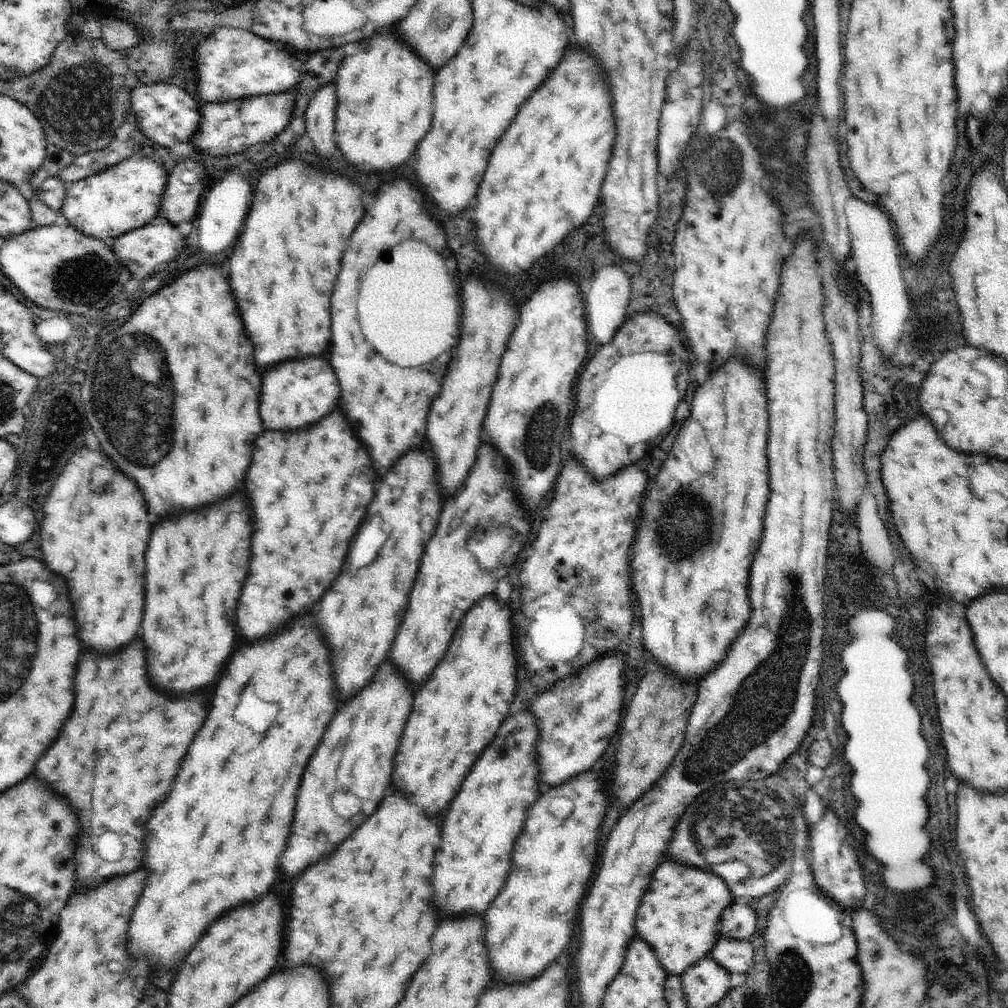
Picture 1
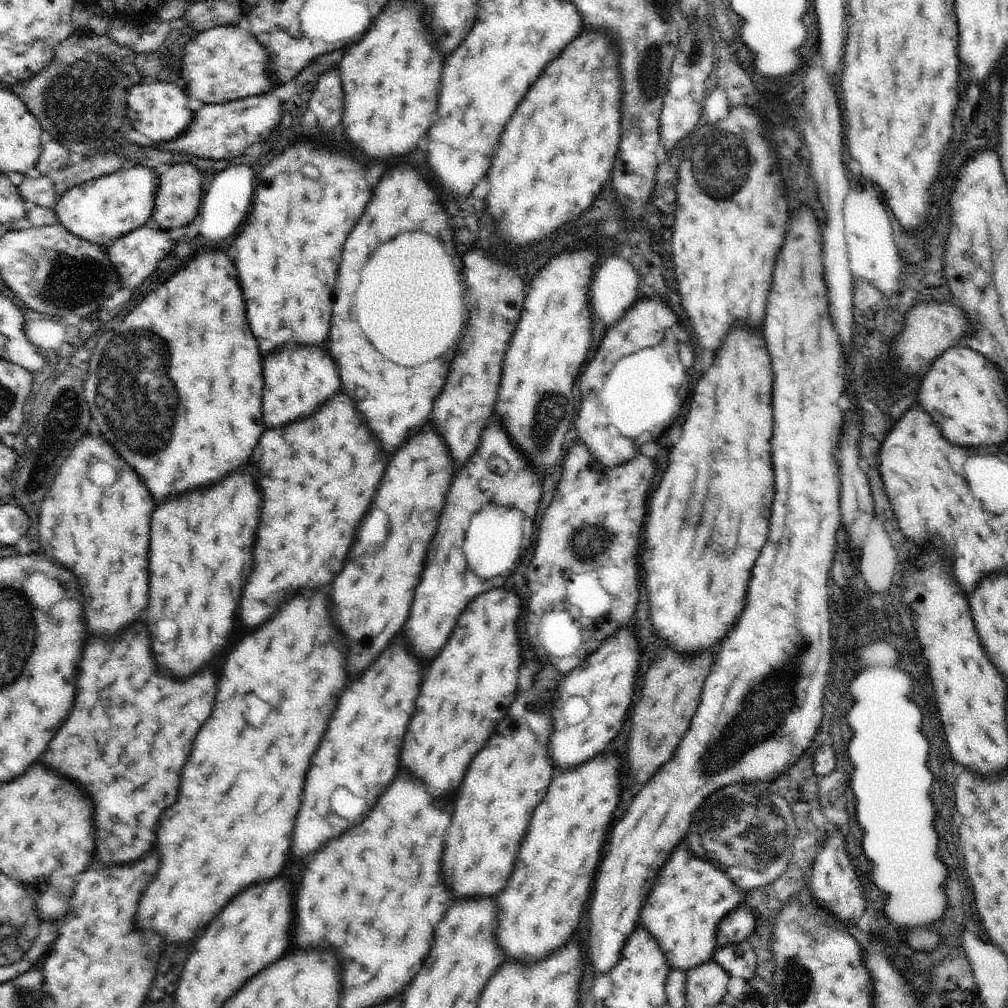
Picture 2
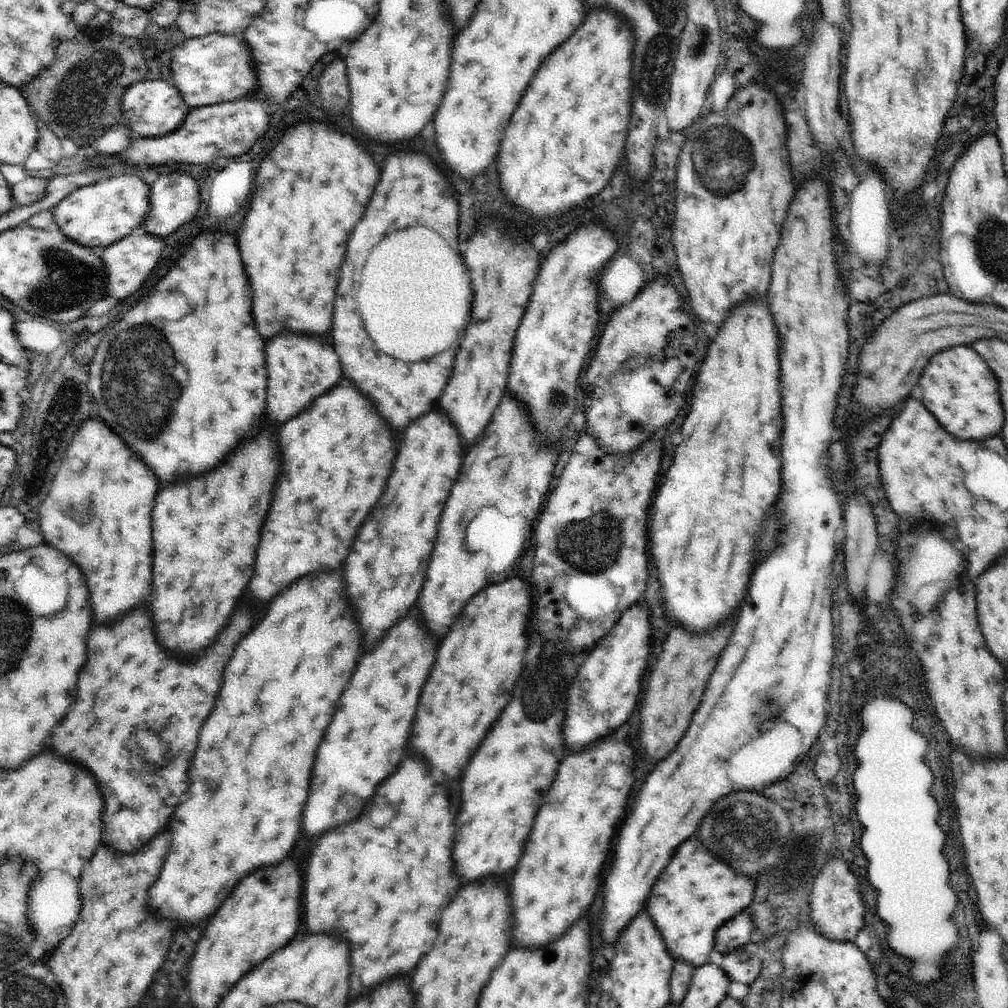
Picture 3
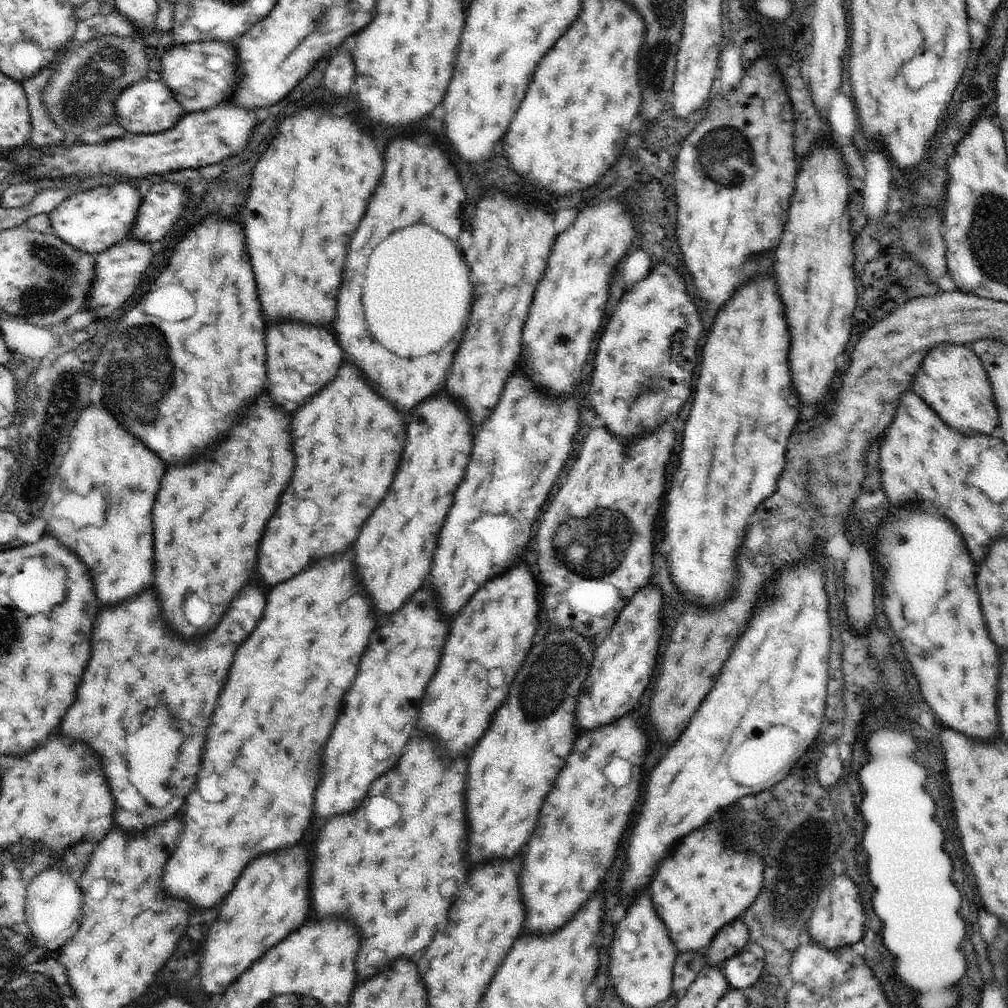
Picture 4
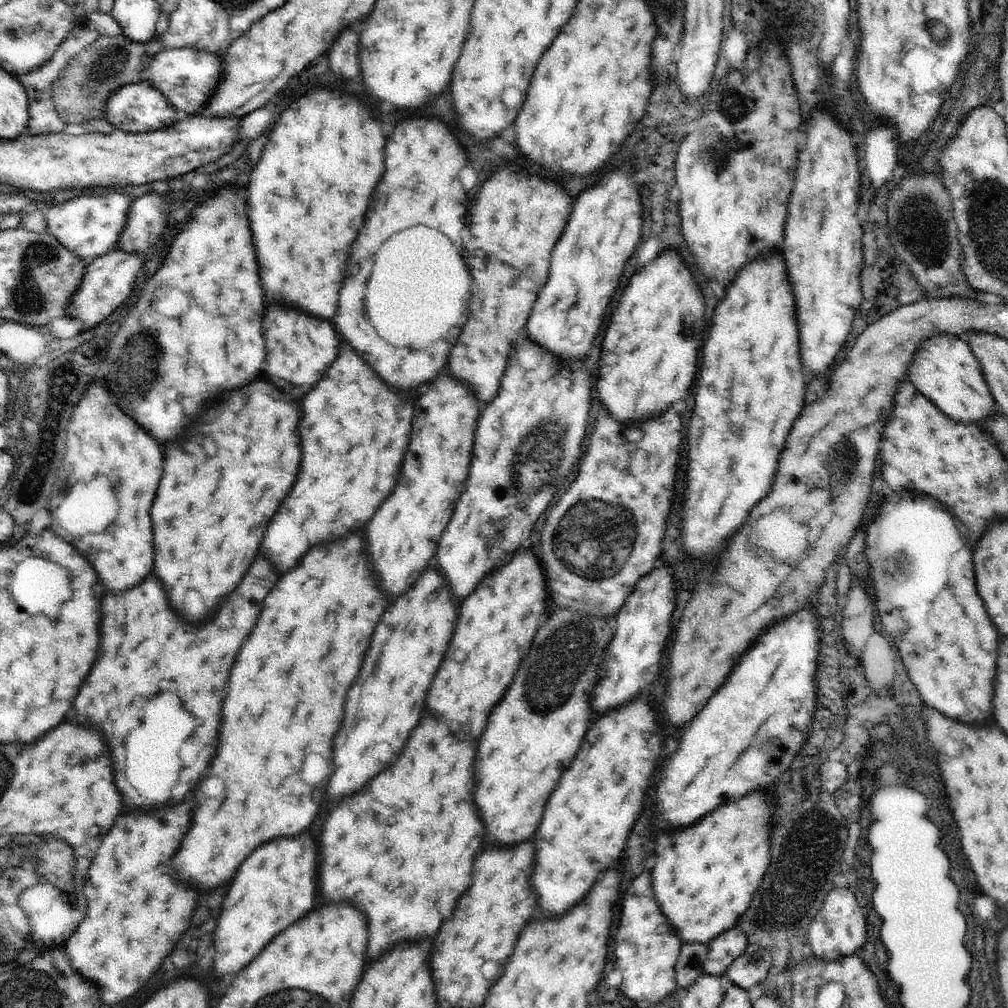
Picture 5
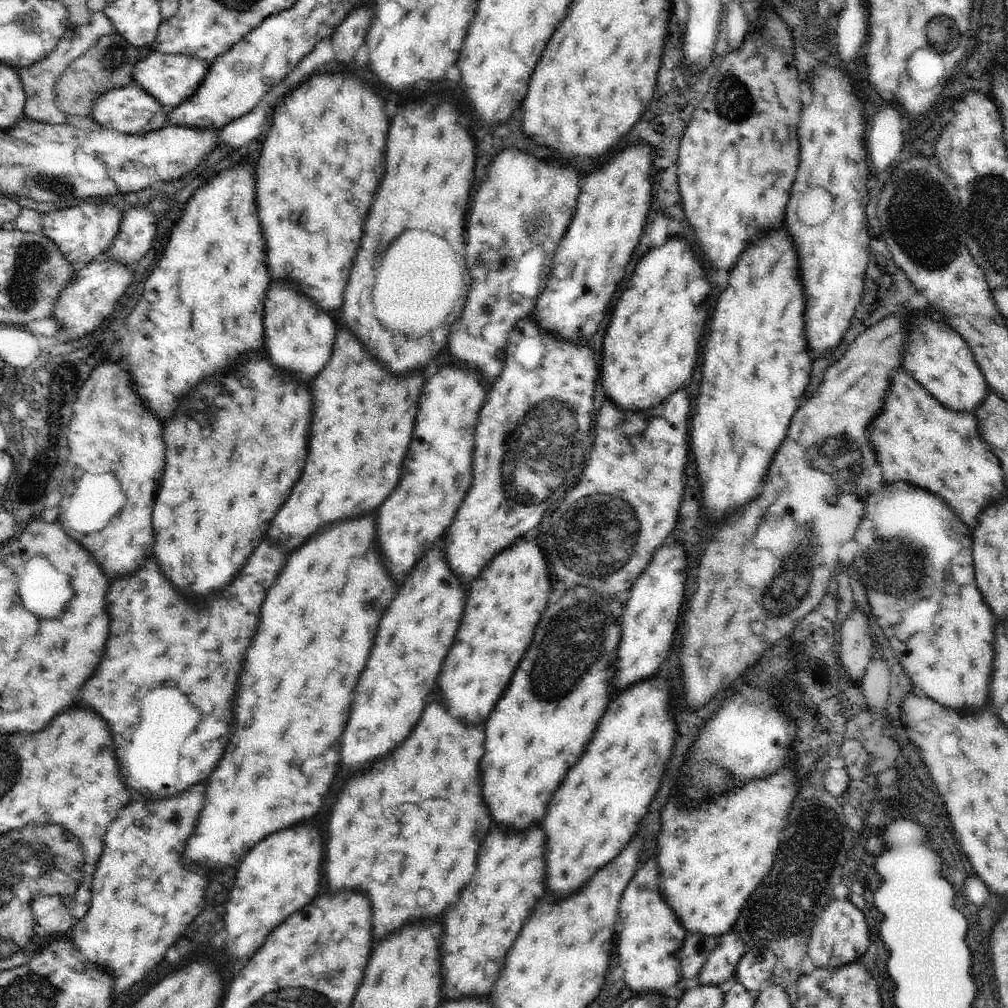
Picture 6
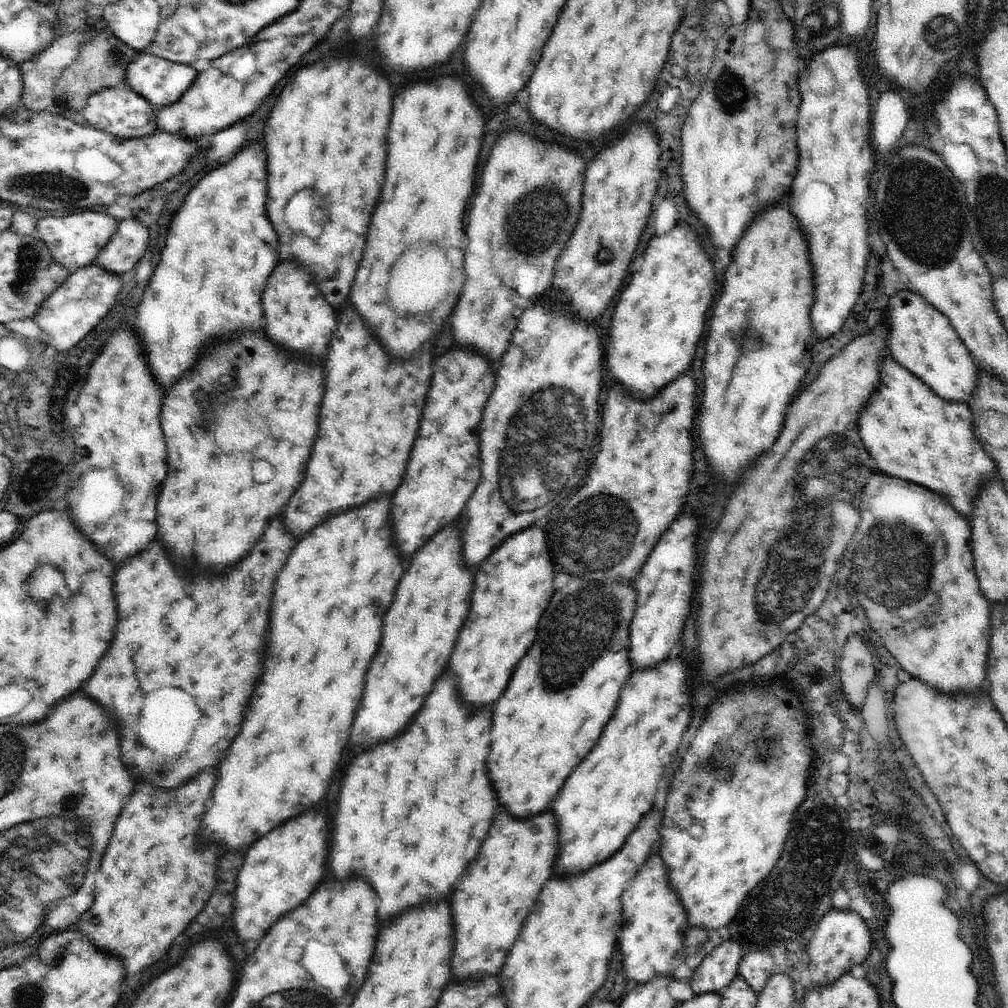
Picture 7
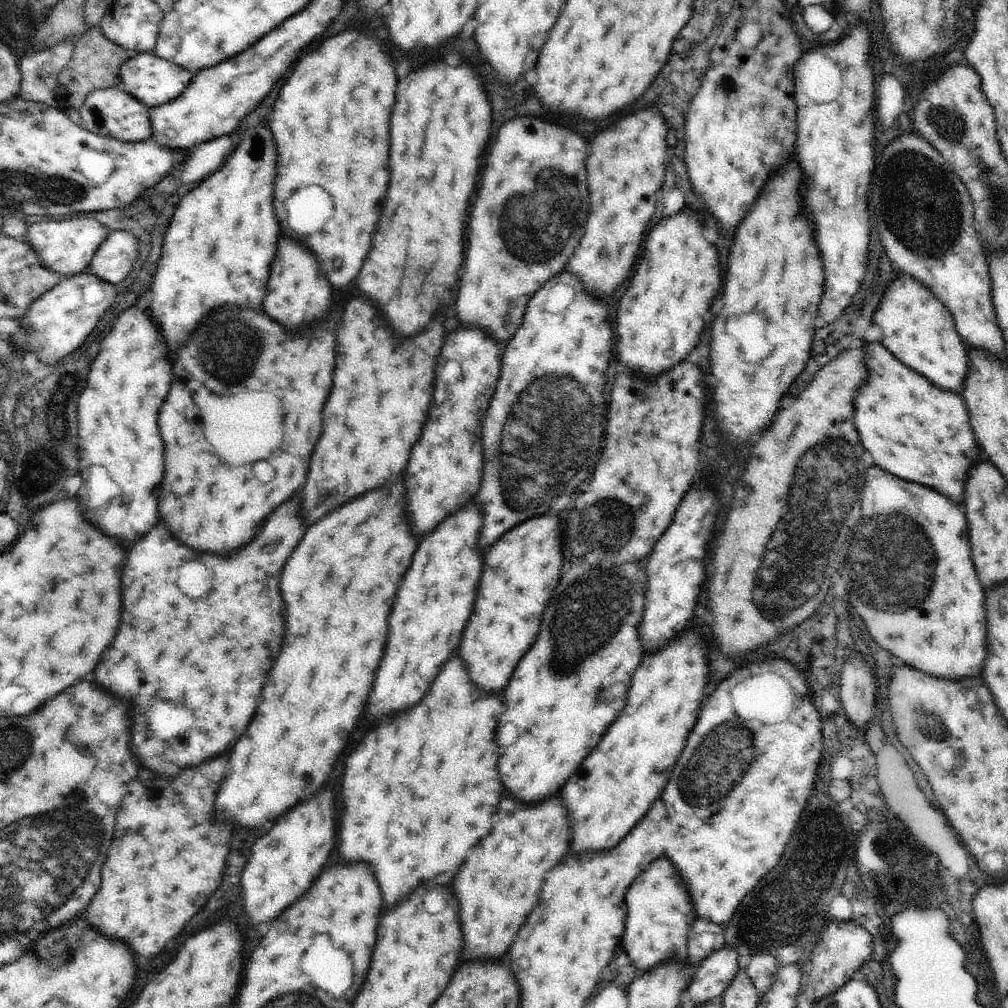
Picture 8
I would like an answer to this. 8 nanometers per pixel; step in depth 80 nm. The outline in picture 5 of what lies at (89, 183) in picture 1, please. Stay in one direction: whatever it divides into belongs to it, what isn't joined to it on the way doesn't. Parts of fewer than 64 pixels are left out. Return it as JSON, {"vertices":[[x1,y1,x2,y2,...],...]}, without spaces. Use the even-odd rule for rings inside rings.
{"vertices":[[106,192,106,196,80,196,76,194,56,202,45,213,47,232,72,251,72,254,90,263,104,253,108,253,117,243,119,234,125,229,128,211,133,200,122,192]]}

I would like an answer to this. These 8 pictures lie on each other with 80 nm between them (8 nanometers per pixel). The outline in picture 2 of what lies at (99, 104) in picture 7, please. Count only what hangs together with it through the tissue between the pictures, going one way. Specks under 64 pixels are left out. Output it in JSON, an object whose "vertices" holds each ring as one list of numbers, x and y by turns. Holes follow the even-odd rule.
{"vertices":[[165,77,151,81,142,81,127,89,126,121,130,121,133,128,148,136,156,143,169,141,182,134,191,123,195,113,188,107,188,95,183,88,169,82]]}

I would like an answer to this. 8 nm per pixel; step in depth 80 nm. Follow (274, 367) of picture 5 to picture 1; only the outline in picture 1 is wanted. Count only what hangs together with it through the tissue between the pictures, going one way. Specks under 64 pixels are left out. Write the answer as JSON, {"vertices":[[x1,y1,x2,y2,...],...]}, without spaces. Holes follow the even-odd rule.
{"vertices":[[324,356,284,362,268,370,262,378,260,418,266,430,298,430,316,424,322,416,336,408,340,400,340,384]]}

